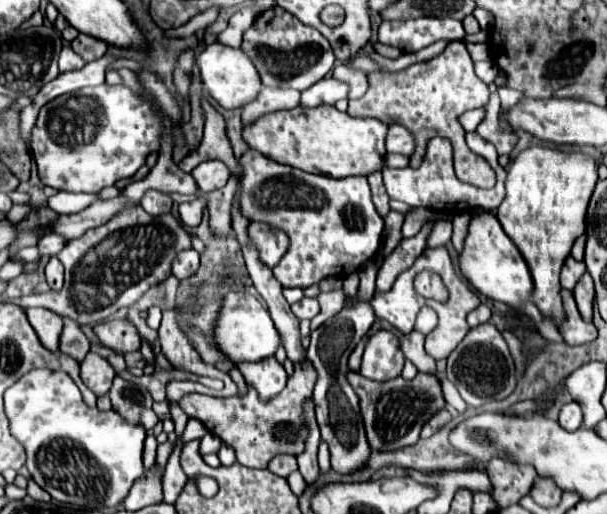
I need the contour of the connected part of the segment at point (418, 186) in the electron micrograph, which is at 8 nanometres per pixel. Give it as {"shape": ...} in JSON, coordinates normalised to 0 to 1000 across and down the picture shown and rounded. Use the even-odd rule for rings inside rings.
{"shape":[[[768,259],[768,278],[774,278],[774,290],[784,302],[797,305],[807,317],[807,325],[814,329],[814,337],[817,337],[817,360],[811,364],[811,372],[784,368],[778,360],[768,360],[768,356],[755,352],[751,340],[748,340],[748,329],[745,329],[745,282],[741,282],[741,274],[735,274],[728,267],[715,267],[705,278],[699,317],[689,329],[679,329],[679,325],[643,329],[643,325],[636,325],[629,333],[633,360],[636,360],[636,372],[639,372],[643,387],[666,391],[666,395],[682,399],[682,403],[702,403],[702,407],[712,407],[712,411],[722,411],[722,414],[735,414],[741,422],[748,418],[748,399],[751,399],[751,414],[787,407],[787,403],[801,407],[801,411],[814,411],[827,395],[827,387],[830,387],[834,333],[820,321],[820,302],[817,302],[814,282],[794,274],[784,259]]]}

